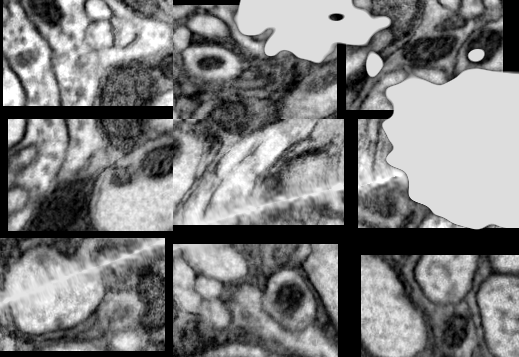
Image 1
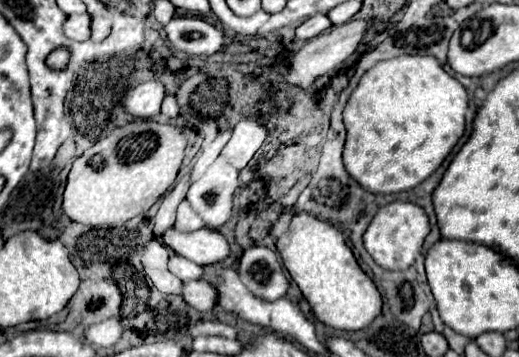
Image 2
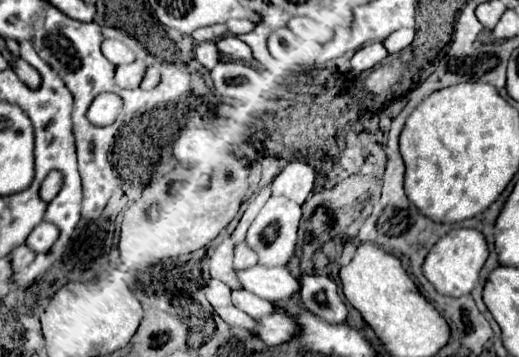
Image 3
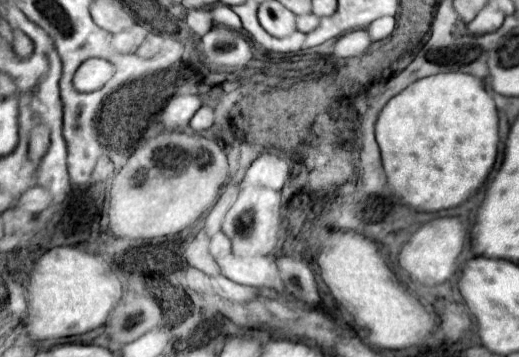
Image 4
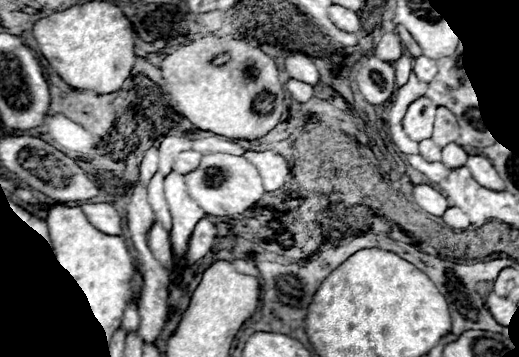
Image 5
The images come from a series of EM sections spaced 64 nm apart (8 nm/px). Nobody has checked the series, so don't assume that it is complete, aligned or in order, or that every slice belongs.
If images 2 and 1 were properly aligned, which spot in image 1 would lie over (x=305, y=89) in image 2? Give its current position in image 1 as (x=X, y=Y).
(x=322, y=114)

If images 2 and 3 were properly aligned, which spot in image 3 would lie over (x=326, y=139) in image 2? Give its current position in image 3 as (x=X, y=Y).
(x=382, y=169)

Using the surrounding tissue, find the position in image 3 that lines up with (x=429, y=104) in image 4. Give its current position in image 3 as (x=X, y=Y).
(x=451, y=114)

